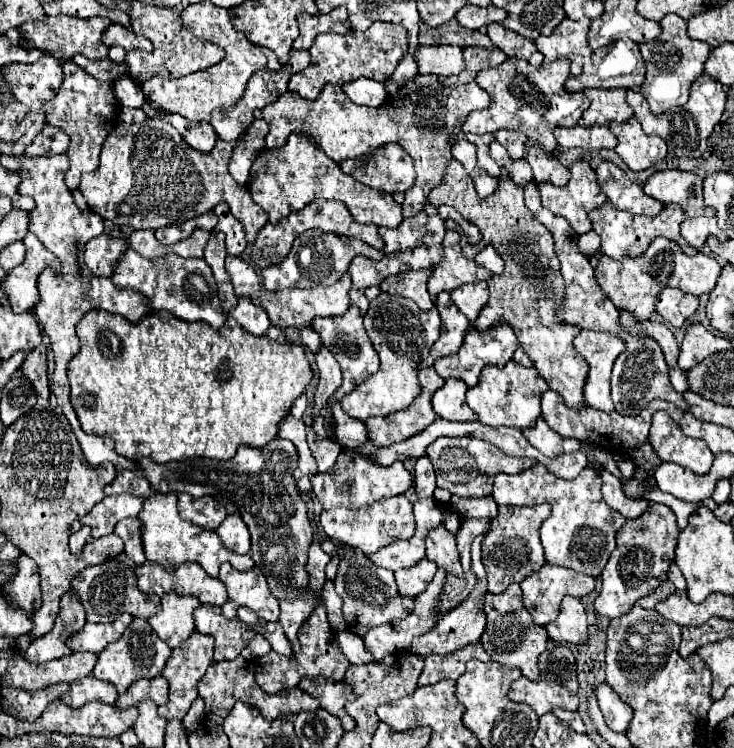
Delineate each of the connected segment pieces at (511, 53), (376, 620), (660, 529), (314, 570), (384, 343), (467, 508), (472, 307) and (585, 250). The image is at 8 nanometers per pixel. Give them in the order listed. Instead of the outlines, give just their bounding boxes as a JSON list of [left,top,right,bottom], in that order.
[[487,22,543,66],[335,550,413,636],[593,504,679,618],[307,542,329,592],[341,292,441,420],[449,496,497,520],[451,282,489,318],[579,230,600,257]]

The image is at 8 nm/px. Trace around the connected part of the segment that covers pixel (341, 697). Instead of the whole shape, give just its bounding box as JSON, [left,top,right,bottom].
[299,680,355,730]

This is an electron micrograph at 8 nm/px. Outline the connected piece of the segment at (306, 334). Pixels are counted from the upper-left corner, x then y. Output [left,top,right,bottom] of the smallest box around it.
[299,328,321,352]

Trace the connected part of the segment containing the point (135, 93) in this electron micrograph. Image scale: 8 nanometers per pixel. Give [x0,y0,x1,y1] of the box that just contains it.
[111,76,145,108]

